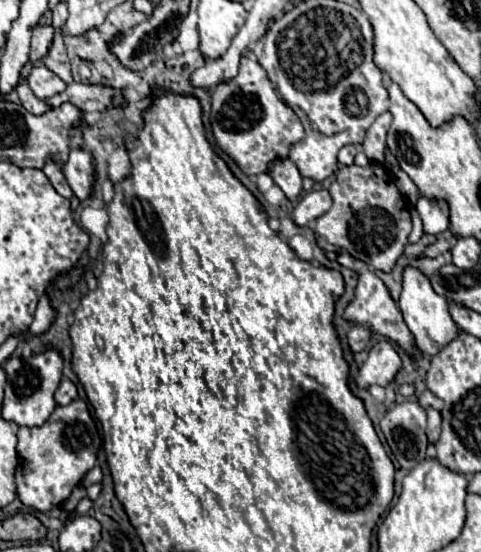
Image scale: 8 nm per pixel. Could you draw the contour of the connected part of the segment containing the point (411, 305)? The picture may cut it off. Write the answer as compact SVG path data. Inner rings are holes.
M407 267L403 273L403 291L401 291L401 299L399 299L399 309L403 313L403 319L409 327L409 331L413 333L417 349L421 351L423 357L435 357L445 345L455 341L459 335L459 327L455 325L455 321L449 313L449 303L443 297L439 297L433 291L429 279L413 267Z

